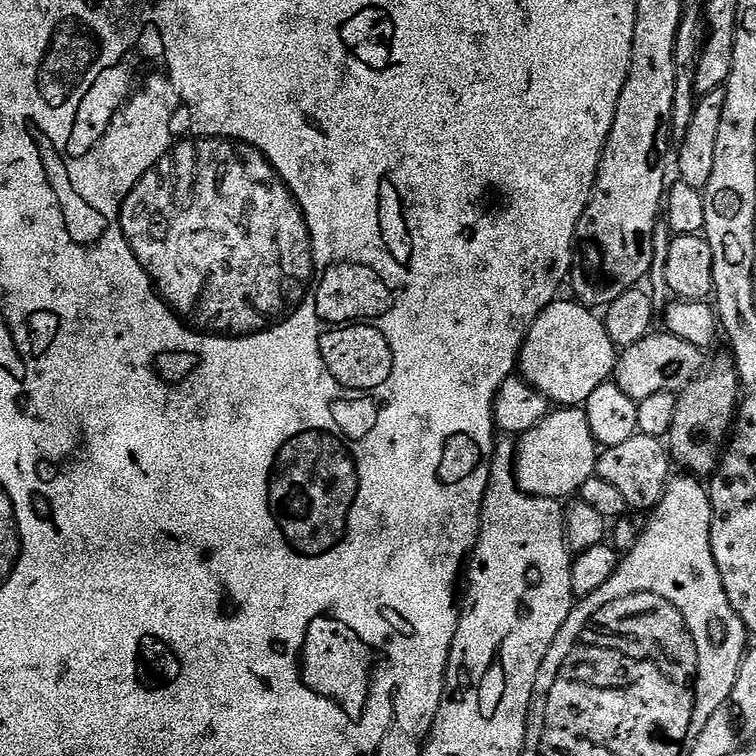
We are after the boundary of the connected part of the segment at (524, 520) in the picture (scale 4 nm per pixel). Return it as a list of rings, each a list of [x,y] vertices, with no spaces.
[[[508,438],[502,440],[495,445],[487,465],[488,485],[480,511],[480,533],[466,564],[466,588],[482,588],[484,592],[465,591],[462,598],[504,598],[504,608],[465,608],[466,614],[460,614],[460,618],[484,622],[484,626],[504,626],[506,630],[510,630],[494,674],[492,692],[512,692],[498,694],[498,698],[512,700],[512,704],[494,704],[494,708],[508,708],[508,714],[528,714],[538,670],[558,630],[562,630],[574,607],[570,586],[574,552],[569,545],[568,535],[564,533],[564,508],[561,501],[532,496],[520,489],[514,471],[513,441]]]

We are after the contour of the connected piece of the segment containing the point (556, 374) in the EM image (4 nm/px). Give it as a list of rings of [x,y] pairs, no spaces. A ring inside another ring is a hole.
[[[557,298],[546,305],[520,348],[518,372],[556,406],[583,406],[590,394],[613,375],[618,349],[599,315],[572,300]]]

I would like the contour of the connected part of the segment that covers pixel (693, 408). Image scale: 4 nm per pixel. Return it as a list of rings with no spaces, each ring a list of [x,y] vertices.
[[[731,359],[720,360],[710,368],[680,389],[674,406],[674,422],[666,437],[671,459],[675,463],[677,460],[685,473],[697,478],[708,478],[715,472],[742,399],[742,385]]]

